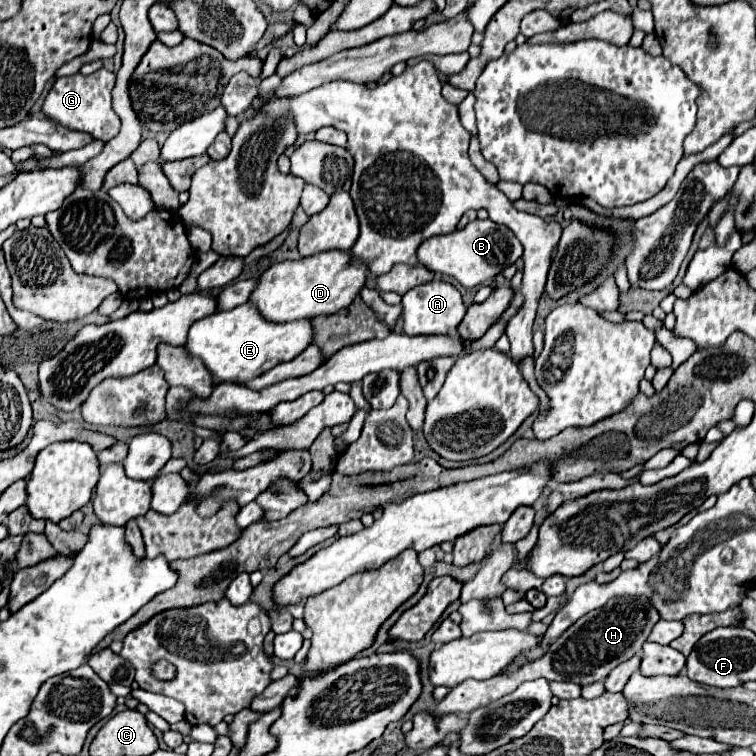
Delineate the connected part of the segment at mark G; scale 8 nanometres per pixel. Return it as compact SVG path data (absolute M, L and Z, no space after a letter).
M104 67L94 71L92 75L76 73L70 77L58 77L44 99L42 113L62 127L86 131L94 135L96 139L110 141L120 131L120 119L116 117L116 111L112 109L112 97L110 97L114 81L116 81L116 75Z

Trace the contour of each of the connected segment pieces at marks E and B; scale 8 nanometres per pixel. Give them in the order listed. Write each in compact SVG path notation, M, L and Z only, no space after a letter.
M244 303L236 309L216 311L196 321L188 331L184 349L190 357L200 357L204 367L216 381L246 383L266 373L274 365L290 361L300 351L304 351L310 345L310 341L312 341L312 327L308 319L274 325L266 321L252 303Z
M490 219L470 221L464 229L452 231L448 235L436 235L418 247L418 261L432 273L452 275L464 287L476 287L484 281L494 279L500 269L510 267L516 261L516 239L514 235L500 233L500 225Z

